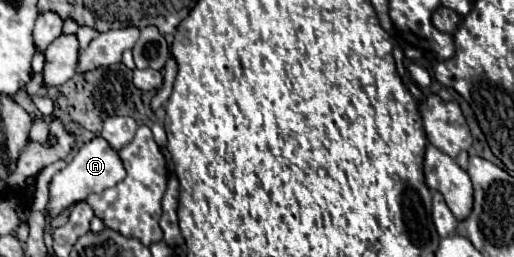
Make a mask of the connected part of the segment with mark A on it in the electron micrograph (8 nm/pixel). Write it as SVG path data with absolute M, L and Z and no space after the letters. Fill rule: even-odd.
M97 136L89 144L85 144L61 172L57 172L51 178L49 200L47 200L47 216L57 218L63 210L73 206L75 202L85 200L91 192L103 192L105 188L115 186L123 178L125 178L125 170L123 170L123 164L121 164L117 152L111 150L109 144L101 136Z

